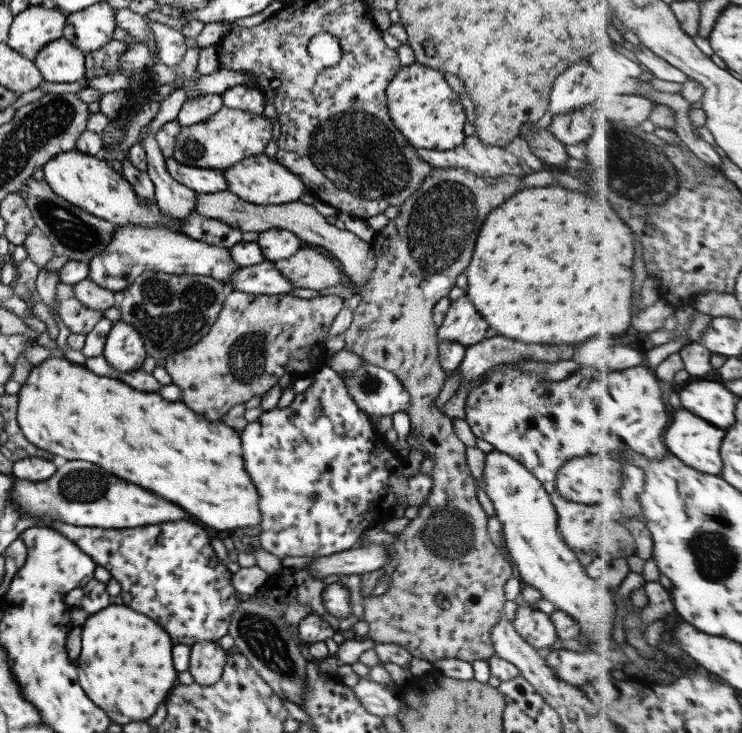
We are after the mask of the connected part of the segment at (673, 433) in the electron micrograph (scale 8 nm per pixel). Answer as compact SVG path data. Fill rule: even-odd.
M679 410L675 412L671 421L671 426L667 429L667 446L668 450L679 457L679 460L691 468L699 469L699 472L707 472L714 475L721 475L726 462L722 458L723 438L725 438L723 428L715 428L715 424L687 412Z

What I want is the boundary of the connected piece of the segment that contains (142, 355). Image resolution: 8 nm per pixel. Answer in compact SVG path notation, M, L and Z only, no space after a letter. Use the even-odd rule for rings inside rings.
M118 319L111 323L101 356L113 369L127 372L141 369L147 355L139 332Z

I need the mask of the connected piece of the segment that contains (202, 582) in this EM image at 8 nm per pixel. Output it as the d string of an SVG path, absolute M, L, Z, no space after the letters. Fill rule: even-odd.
M53 520L49 526L81 549L96 566L103 566L111 579L120 584L119 598L123 604L135 612L141 612L155 620L169 636L173 644L191 646L199 641L216 642L228 634L231 612L237 608L240 596L231 585L231 574L225 562L220 562L209 543L209 534L187 522L163 522L157 526L135 528L104 529L79 527Z

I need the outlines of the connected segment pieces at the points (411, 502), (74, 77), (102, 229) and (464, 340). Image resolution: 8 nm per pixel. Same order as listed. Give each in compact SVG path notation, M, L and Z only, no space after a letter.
M323 366L323 368L320 368L313 374L313 377L314 382L304 391L295 394L295 398L293 398L289 406L263 411L257 419L246 423L239 433L241 452L243 452L243 468L245 468L245 472L251 478L259 499L259 514L261 514L261 521L259 521L259 528L261 530L258 535L259 546L265 552L274 554L282 559L285 556L327 556L334 555L336 552L341 552L342 550L354 549L358 546L361 532L365 528L371 529L375 527L378 529L385 522L391 520L391 514L393 514L395 506L406 508L407 506L418 507L423 504L423 500L427 500L427 496L431 491L431 484L433 484L433 479L429 475L423 475L419 469L413 475L409 475L409 477L405 477L402 474L404 462L396 457L393 448L387 450L390 446L386 446L384 435L378 434L375 427L371 426L367 418L368 414L357 407L355 401L351 399L351 395L347 393L347 387L345 387L345 383L343 383L340 375L333 372L331 368Z
M62 36L41 48L33 62L47 83L77 83L85 78L85 55Z
M31 176L24 182L25 194L27 194L26 205L30 211L34 226L44 233L45 238L50 241L53 255L43 265L36 276L35 289L42 303L47 307L51 318L57 325L59 318L58 304L56 301L57 272L65 263L75 260L89 263L89 260L100 254L106 248L115 228L102 218L97 218L73 206L61 197L58 197L49 185L42 179L35 181Z
M465 294L450 301L447 312L439 327L436 328L436 342L457 342L463 347L478 344L484 339L487 324L473 310Z

